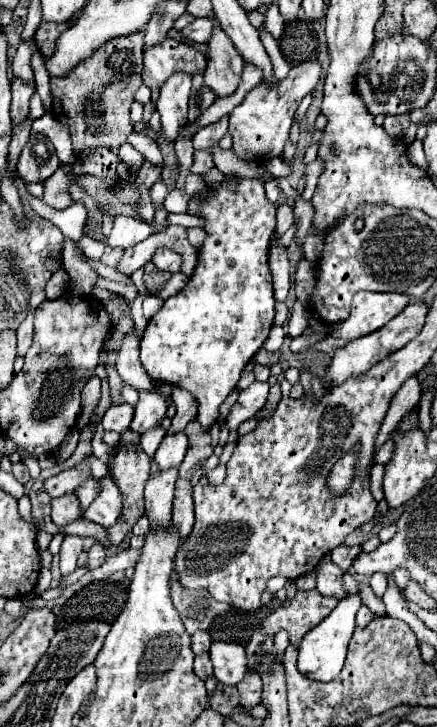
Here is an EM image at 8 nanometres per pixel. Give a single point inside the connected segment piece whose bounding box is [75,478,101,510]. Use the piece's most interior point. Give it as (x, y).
(86, 493)

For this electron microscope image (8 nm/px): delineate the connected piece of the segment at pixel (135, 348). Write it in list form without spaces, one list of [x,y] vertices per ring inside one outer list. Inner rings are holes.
[[[129,332],[125,334],[125,340],[121,344],[121,350],[119,350],[119,358],[117,358],[117,364],[115,364],[119,376],[123,378],[125,384],[129,384],[131,388],[135,390],[145,390],[145,392],[153,392],[153,390],[159,390],[165,398],[171,398],[171,392],[173,392],[173,386],[161,382],[159,386],[155,386],[153,378],[145,372],[145,368],[141,366],[139,362],[139,338],[135,332]]]

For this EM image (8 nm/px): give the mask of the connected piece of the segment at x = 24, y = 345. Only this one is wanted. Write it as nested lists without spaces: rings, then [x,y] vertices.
[[[33,312],[17,328],[17,360],[21,360],[29,350],[31,338],[33,338]]]

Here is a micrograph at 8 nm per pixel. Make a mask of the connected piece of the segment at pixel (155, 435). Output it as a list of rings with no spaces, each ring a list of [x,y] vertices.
[[[153,428],[153,430],[145,432],[145,434],[141,434],[141,448],[143,448],[149,456],[153,456],[155,450],[157,450],[157,446],[161,444],[163,436],[165,436],[165,430],[163,430],[163,428]]]

